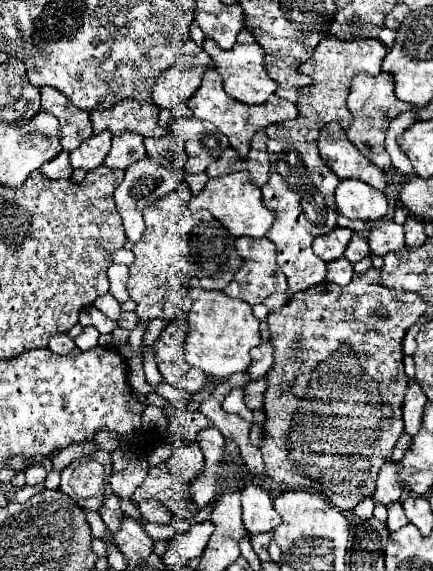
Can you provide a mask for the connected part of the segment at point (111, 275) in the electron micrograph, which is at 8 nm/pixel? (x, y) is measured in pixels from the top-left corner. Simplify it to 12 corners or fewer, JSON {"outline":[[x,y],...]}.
{"outline":[[128,266],[108,268],[110,294],[118,302],[130,298],[126,290]]}

